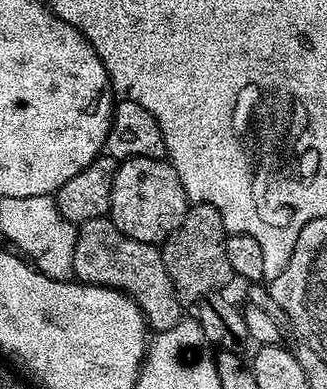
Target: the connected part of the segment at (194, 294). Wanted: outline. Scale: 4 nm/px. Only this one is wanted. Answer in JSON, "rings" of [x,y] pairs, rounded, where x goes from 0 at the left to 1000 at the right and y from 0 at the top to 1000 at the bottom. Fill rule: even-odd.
{"rings":[[[581,524],[563,550],[563,571],[550,571],[550,581],[538,581],[532,599],[492,630],[502,694],[514,694],[514,715],[526,715],[526,735],[560,787],[602,784],[624,763],[679,751],[688,730],[719,717],[709,684],[697,676],[694,604],[661,530]]]}

